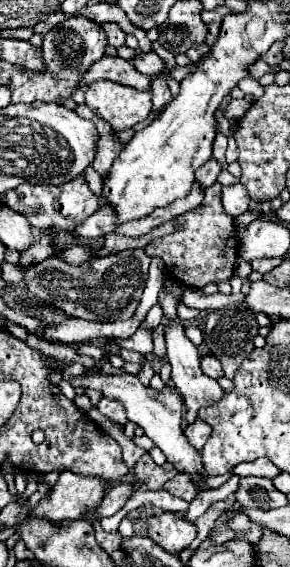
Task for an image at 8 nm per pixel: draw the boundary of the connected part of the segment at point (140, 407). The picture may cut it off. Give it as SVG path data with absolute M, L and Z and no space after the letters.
M85 372L83 376L71 378L69 382L71 382L73 388L93 388L93 390L99 390L105 398L117 400L119 404L123 404L127 418L145 430L145 434L155 442L155 446L159 446L163 450L167 460L179 472L191 474L193 480L203 478L201 456L199 456L197 450L193 450L193 446L189 446L189 442L187 442L187 438L183 436L183 430L181 430L183 400L181 400L181 394L175 388L167 386L165 390L153 390L149 386L143 386L139 382L137 374L103 374L103 372L97 372L97 374Z

